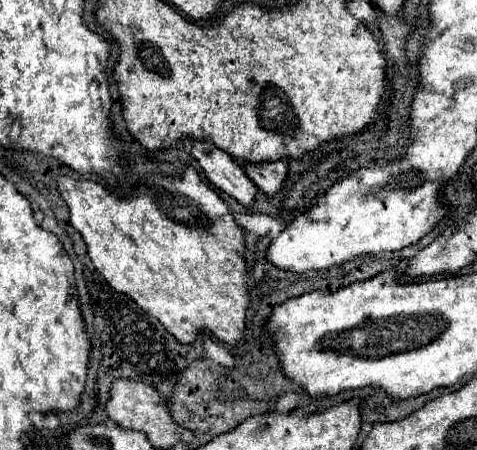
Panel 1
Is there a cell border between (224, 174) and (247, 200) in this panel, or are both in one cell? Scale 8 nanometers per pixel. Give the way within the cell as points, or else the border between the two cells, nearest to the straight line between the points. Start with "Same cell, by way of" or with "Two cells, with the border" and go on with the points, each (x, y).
Same cell, by way of (229, 174), (238, 181)

